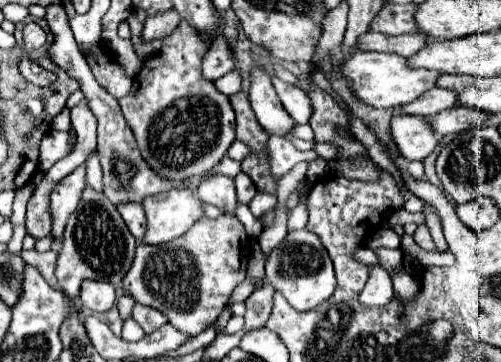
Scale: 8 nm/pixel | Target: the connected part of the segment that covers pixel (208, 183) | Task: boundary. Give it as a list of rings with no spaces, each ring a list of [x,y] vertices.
[[[206,176],[196,188],[196,194],[202,202],[218,206],[226,210],[228,214],[234,214],[236,208],[236,190],[234,190],[234,180],[228,176]]]

